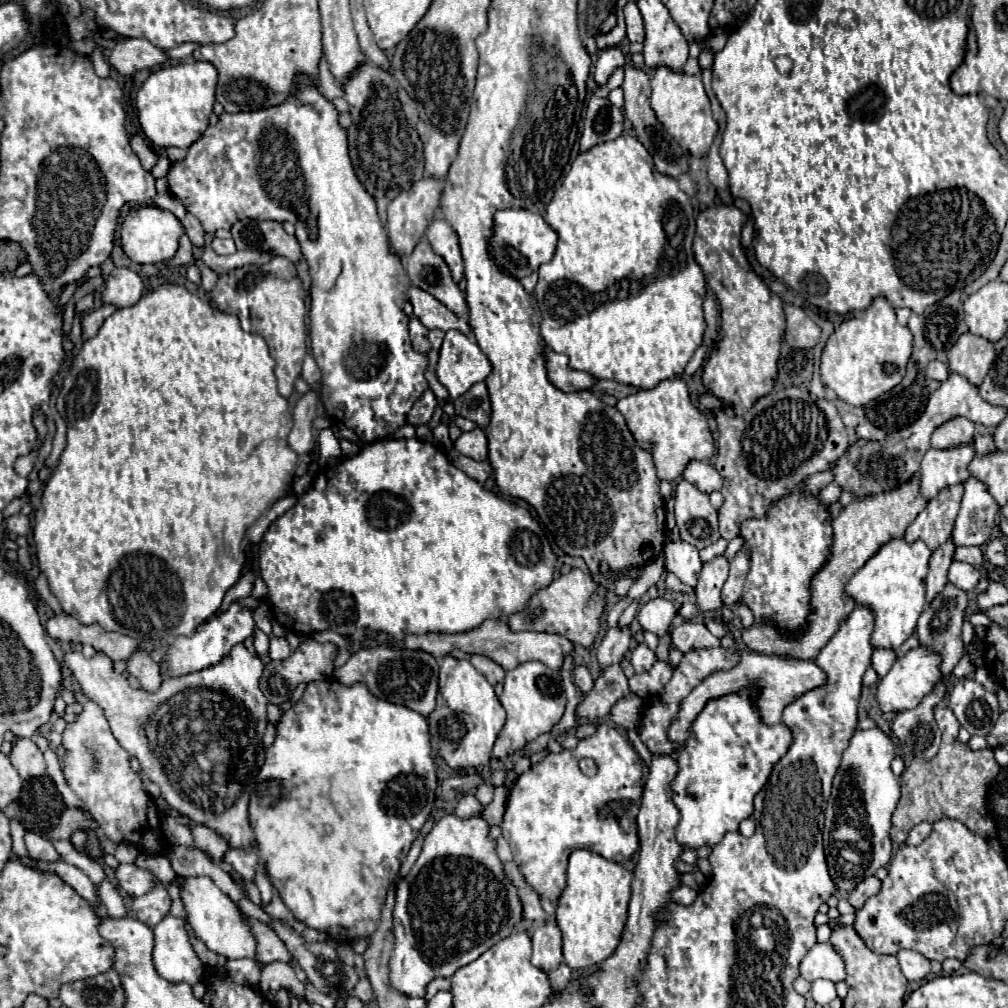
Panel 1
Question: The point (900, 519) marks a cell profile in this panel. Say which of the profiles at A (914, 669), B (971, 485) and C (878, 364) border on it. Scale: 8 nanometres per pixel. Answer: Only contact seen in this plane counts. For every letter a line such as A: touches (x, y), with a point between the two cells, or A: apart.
A: apart
B: apart
C: apart

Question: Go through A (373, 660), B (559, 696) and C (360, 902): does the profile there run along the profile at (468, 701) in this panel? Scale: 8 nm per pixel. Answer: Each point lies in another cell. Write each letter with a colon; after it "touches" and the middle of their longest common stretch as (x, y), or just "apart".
A: touches (437, 689)
B: touches (503, 724)
C: touches (428, 731)

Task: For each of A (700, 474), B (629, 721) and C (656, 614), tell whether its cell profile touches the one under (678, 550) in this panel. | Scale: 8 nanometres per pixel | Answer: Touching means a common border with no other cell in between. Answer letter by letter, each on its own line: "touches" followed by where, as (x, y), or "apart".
A: apart
B: apart
C: apart

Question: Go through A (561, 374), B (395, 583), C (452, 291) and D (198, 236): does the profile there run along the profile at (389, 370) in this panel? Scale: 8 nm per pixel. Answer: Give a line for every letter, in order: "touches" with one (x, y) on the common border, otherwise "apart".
A: apart
B: touches (378, 439)
C: touches (406, 272)
D: touches (199, 223)

